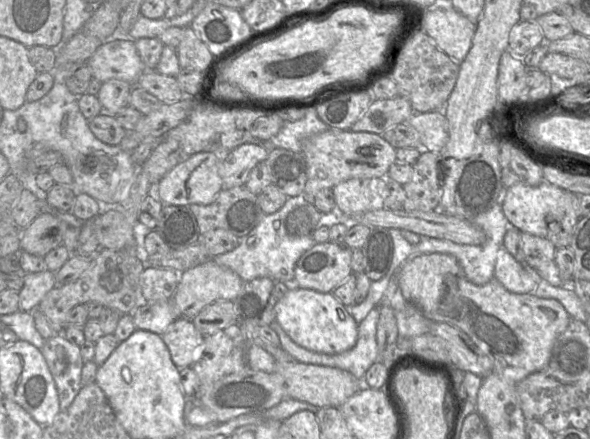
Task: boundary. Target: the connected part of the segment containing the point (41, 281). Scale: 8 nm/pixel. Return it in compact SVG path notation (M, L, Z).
M49 270L23 273L23 281L19 291L19 311L37 309L44 296L56 286L55 274Z

